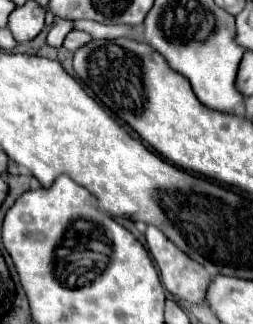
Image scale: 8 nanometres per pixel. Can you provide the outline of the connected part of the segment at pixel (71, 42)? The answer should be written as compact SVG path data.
M72 31L72 33L68 33L66 35L66 41L62 43L66 49L70 49L70 51L76 51L78 47L82 47L82 45L86 45L88 41L92 41L92 37L86 33L86 31Z

